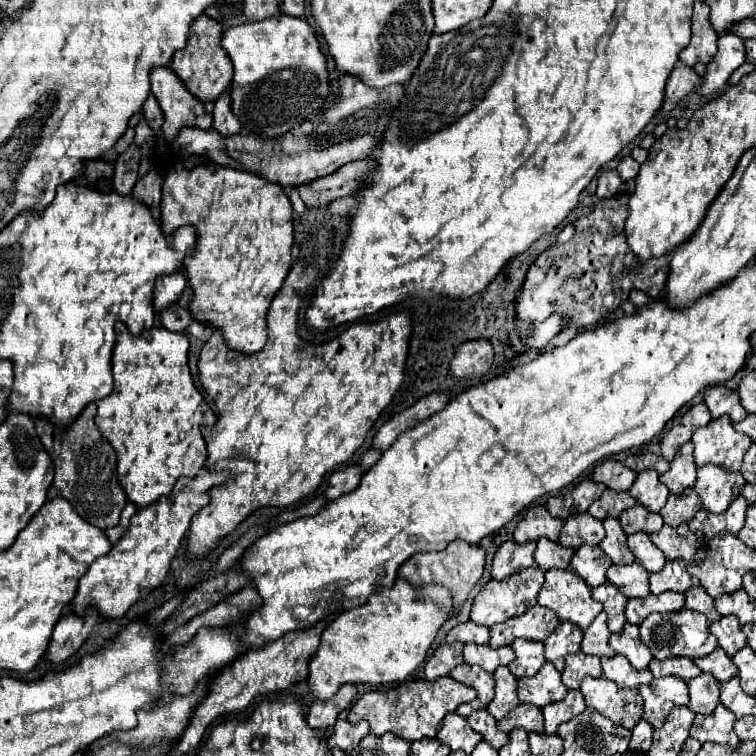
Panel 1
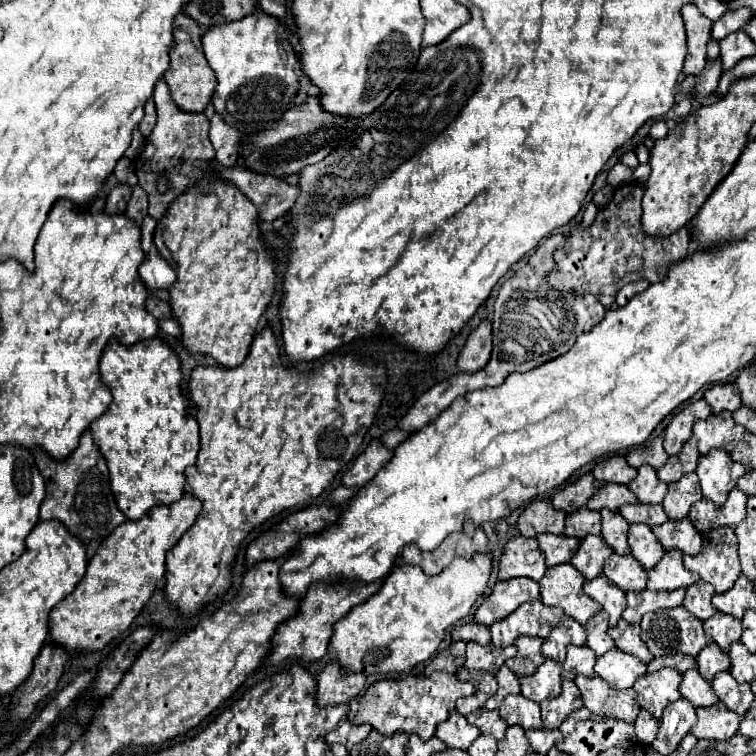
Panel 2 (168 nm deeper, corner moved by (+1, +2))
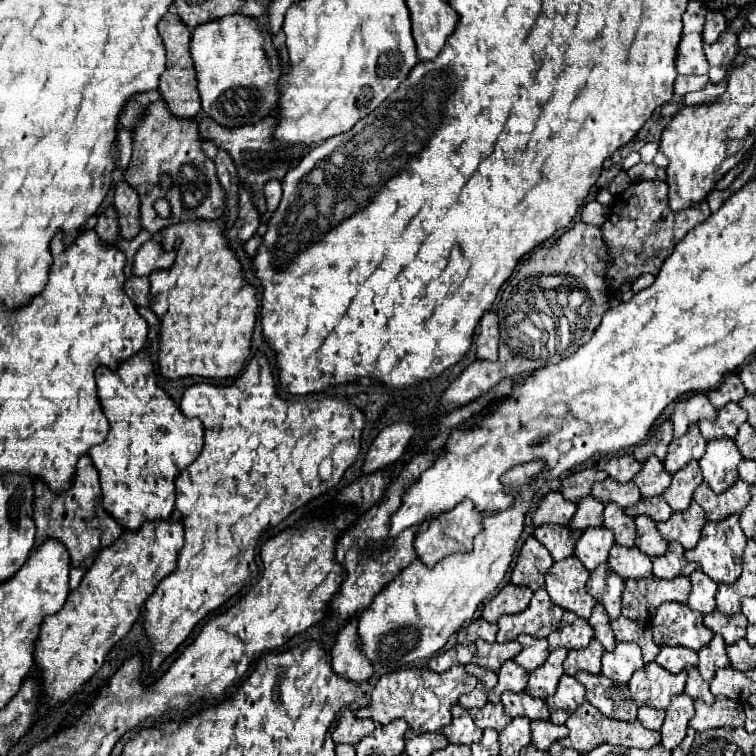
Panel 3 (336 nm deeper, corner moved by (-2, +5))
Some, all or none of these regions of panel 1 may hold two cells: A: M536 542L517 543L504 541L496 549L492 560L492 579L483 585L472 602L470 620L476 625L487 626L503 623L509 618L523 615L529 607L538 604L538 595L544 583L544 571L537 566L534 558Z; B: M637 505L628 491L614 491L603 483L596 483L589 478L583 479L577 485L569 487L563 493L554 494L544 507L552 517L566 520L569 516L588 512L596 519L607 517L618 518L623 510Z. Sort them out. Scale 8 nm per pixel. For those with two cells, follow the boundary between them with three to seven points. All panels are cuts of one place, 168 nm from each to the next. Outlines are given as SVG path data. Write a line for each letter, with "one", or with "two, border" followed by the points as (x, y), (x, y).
A: two, border (537, 566), (522, 568), (501, 580), (492, 579)
B: two, border (608, 488), (588, 507), (588, 511)

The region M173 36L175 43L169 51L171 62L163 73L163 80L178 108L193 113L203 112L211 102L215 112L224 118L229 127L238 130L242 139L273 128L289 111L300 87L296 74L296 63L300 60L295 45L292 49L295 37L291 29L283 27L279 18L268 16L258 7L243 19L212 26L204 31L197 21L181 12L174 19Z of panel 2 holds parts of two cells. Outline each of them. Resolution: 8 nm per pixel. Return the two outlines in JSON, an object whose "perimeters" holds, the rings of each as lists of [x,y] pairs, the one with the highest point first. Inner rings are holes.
{"perimeters":[[[[259,7],[243,19],[203,32],[204,56],[217,78],[211,104],[229,127],[238,130],[242,139],[273,128],[289,111],[300,87],[296,74],[299,54],[295,45],[292,49],[292,41],[295,43],[291,29]]],[[[178,13],[173,22],[173,43],[169,51],[171,59],[169,68],[163,73],[163,80],[170,89],[172,99],[178,108],[188,112],[203,112],[207,105],[212,102],[214,91],[216,91],[217,78],[213,69],[208,66],[202,46],[204,30],[197,21],[194,21],[186,13]]]]}

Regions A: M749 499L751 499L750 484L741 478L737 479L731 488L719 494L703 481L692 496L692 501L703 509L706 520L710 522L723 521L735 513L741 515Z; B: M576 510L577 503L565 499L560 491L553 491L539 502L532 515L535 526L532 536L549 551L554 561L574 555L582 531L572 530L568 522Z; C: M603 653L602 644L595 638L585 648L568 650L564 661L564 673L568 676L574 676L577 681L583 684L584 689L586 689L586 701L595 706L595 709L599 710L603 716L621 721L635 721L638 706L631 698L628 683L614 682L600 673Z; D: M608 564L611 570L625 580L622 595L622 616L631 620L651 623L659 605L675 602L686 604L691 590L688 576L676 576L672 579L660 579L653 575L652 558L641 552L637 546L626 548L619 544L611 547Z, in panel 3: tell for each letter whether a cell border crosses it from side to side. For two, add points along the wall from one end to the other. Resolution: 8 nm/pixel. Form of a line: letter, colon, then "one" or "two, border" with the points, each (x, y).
A: one
B: two, border (567, 525), (543, 523), (535, 527)
C: two, border (599, 673), (593, 674), (580, 670), (574, 677)
D: two, border (652, 575), (647, 577), (629, 577), (625, 580)

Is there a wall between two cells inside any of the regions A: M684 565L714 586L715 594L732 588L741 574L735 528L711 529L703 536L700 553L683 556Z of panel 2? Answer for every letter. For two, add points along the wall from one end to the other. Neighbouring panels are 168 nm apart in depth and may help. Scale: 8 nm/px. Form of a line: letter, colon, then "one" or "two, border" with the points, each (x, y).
A: one

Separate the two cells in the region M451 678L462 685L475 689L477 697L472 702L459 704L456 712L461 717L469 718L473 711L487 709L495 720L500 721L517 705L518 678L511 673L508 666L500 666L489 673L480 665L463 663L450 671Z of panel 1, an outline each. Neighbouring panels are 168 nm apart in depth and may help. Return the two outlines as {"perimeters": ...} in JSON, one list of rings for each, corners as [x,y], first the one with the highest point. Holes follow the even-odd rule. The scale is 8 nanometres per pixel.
{"perimeters":[[[[463,663],[450,671],[451,678],[462,685],[475,689],[477,697],[472,702],[459,704],[456,712],[461,717],[469,718],[473,711],[486,709],[494,696],[495,679],[493,673],[482,669],[480,665]]],[[[500,666],[493,675],[495,679],[494,696],[486,709],[495,720],[500,721],[508,715],[509,711],[520,705],[518,678],[515,678],[508,666]]]]}

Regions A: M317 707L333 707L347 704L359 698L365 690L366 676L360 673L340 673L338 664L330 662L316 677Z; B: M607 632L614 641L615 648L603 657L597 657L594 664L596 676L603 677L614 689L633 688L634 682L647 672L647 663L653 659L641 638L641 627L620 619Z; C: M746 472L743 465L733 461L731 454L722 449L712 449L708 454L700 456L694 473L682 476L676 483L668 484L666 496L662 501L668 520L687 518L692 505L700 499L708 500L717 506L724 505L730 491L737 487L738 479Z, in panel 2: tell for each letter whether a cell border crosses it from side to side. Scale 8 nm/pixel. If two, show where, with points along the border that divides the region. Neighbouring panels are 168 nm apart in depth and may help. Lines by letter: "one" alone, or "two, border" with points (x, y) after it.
A: one
B: two, border (615, 648), (636, 656), (646, 664)
C: two, border (695, 471), (699, 485), (703, 498)

